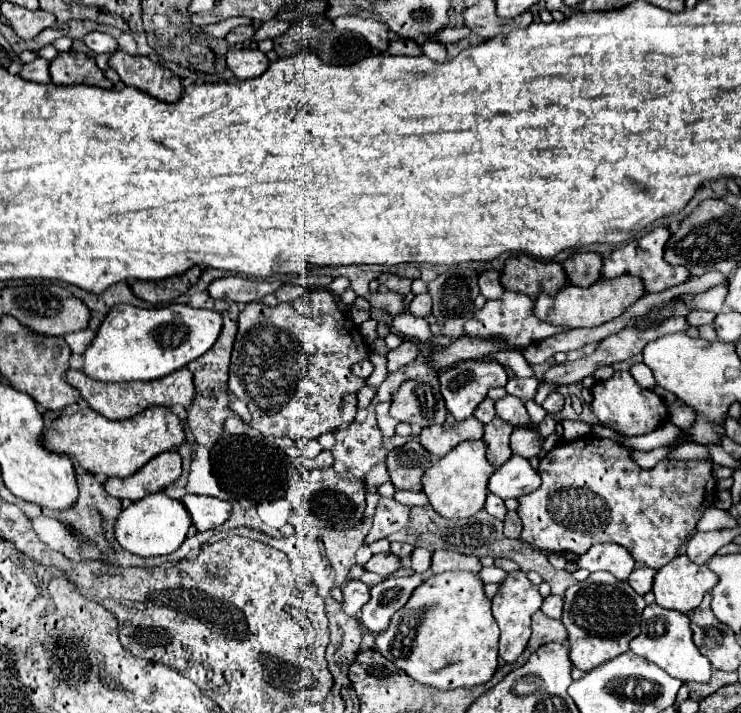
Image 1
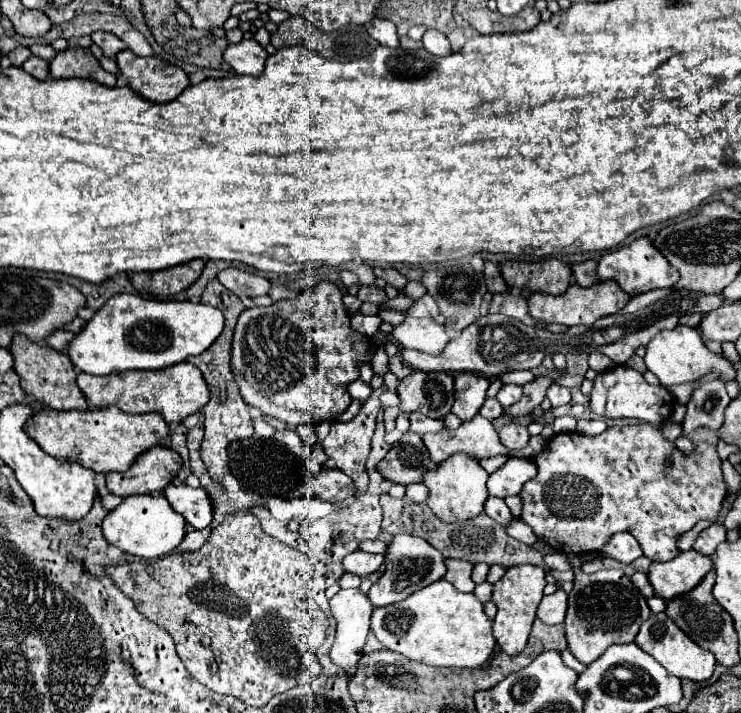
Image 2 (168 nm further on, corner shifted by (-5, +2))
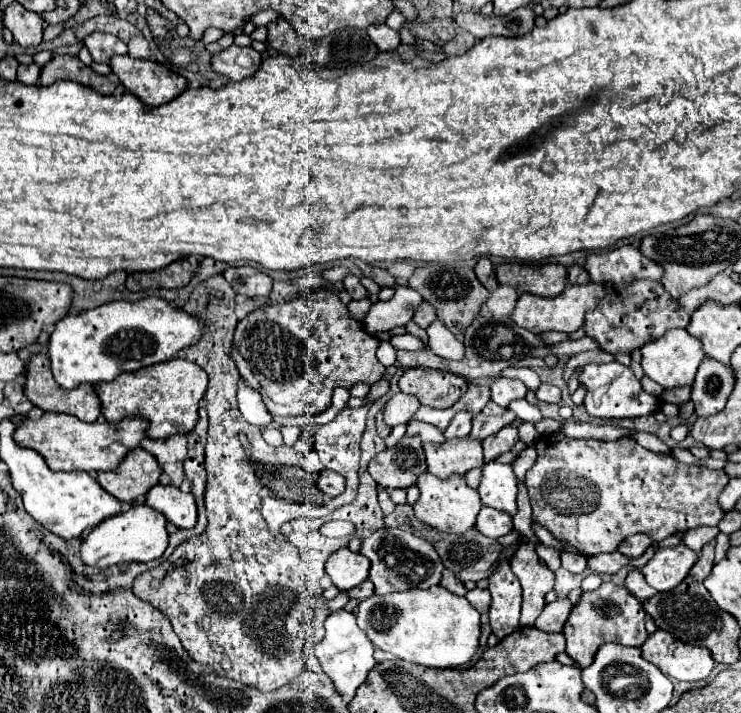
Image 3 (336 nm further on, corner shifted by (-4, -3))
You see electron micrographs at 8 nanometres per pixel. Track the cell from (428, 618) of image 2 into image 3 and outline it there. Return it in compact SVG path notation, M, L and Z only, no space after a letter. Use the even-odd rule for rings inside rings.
M441 585L429 589L405 589L387 595L371 595L355 609L357 625L367 633L371 643L393 657L419 663L425 667L449 669L465 665L479 647L481 615L465 597L453 595Z

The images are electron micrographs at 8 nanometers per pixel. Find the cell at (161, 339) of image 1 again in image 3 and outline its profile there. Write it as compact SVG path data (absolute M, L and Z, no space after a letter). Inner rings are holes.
M145 297L139 301L111 301L79 315L65 315L55 325L49 337L53 377L65 389L79 387L79 383L99 385L113 381L125 371L137 371L173 359L177 351L199 341L199 335L203 335L203 323L165 299Z

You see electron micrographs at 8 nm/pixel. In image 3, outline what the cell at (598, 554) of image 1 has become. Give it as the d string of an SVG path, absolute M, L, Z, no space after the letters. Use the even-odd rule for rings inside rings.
M643 533L633 535L633 537L625 539L625 541L619 545L619 553L629 555L629 557L639 557L639 555L651 545L651 541L653 541L653 539L651 539L649 535L643 535Z

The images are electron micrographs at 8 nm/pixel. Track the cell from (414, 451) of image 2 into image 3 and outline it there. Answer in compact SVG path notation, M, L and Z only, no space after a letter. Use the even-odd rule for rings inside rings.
M403 437L369 463L371 477L385 489L407 489L427 469L419 437Z

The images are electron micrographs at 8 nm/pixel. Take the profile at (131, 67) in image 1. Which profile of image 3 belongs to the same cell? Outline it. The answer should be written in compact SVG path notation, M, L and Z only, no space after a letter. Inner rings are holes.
M115 55L111 71L119 77L129 93L135 93L143 103L157 107L173 101L187 89L187 79L169 71L165 65L151 59L133 59L129 55Z

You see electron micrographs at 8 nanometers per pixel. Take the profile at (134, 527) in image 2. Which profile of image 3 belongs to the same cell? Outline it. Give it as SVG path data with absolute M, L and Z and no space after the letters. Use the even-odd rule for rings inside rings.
M137 505L125 511L123 515L115 515L115 519L107 519L99 527L91 529L81 545L81 561L89 567L109 569L117 563L131 563L131 561L153 561L163 555L169 543L169 535L165 529L167 521L161 513L147 505Z

